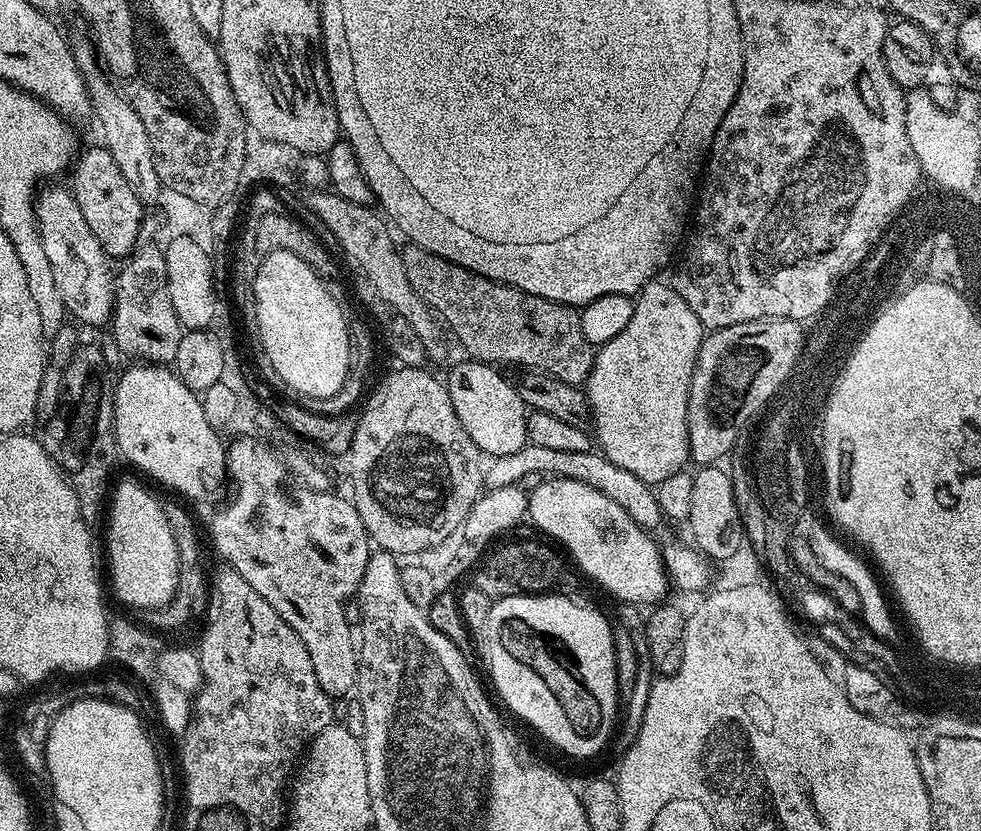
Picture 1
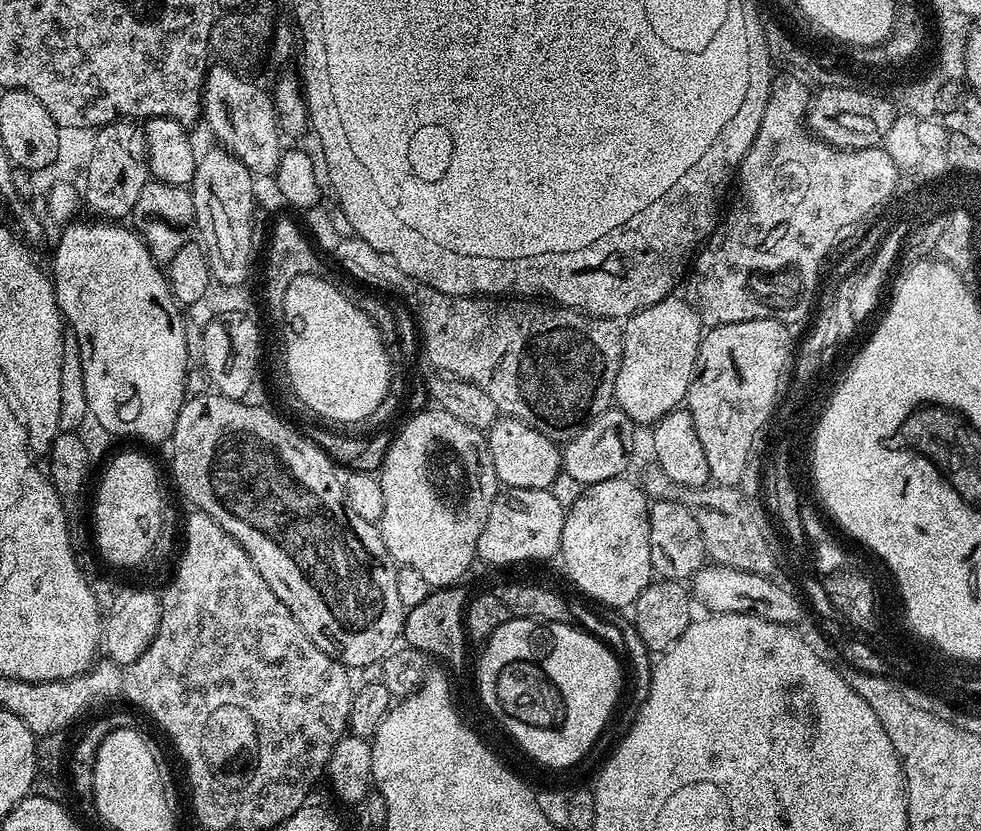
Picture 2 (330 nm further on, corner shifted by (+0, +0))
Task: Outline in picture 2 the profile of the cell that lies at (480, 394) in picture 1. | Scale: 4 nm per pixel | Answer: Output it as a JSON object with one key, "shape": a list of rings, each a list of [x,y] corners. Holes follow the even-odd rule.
{"shape":[[[501,415],[492,423],[492,427],[486,433],[488,441],[488,449],[490,450],[490,458],[494,462],[494,470],[496,471],[497,481],[505,489],[509,488],[546,488],[551,489],[552,483],[562,476],[562,452],[558,447],[557,441],[546,438],[546,434],[542,434],[538,430],[534,430],[534,426],[526,426],[526,422],[522,422],[513,416]]]}

